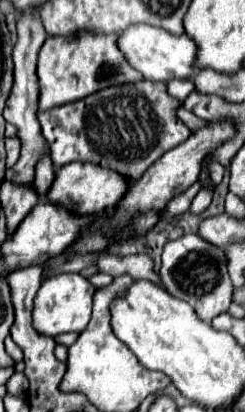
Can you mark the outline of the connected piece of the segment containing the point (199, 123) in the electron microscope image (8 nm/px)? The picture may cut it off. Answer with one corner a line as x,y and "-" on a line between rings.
181,107
181,111
177,113
177,117
181,117
181,121
191,129
191,131
199,131
199,129
203,129
203,127
207,127
207,121
203,121
203,119
199,119
197,115
193,115
193,113
189,113
187,109
183,109

